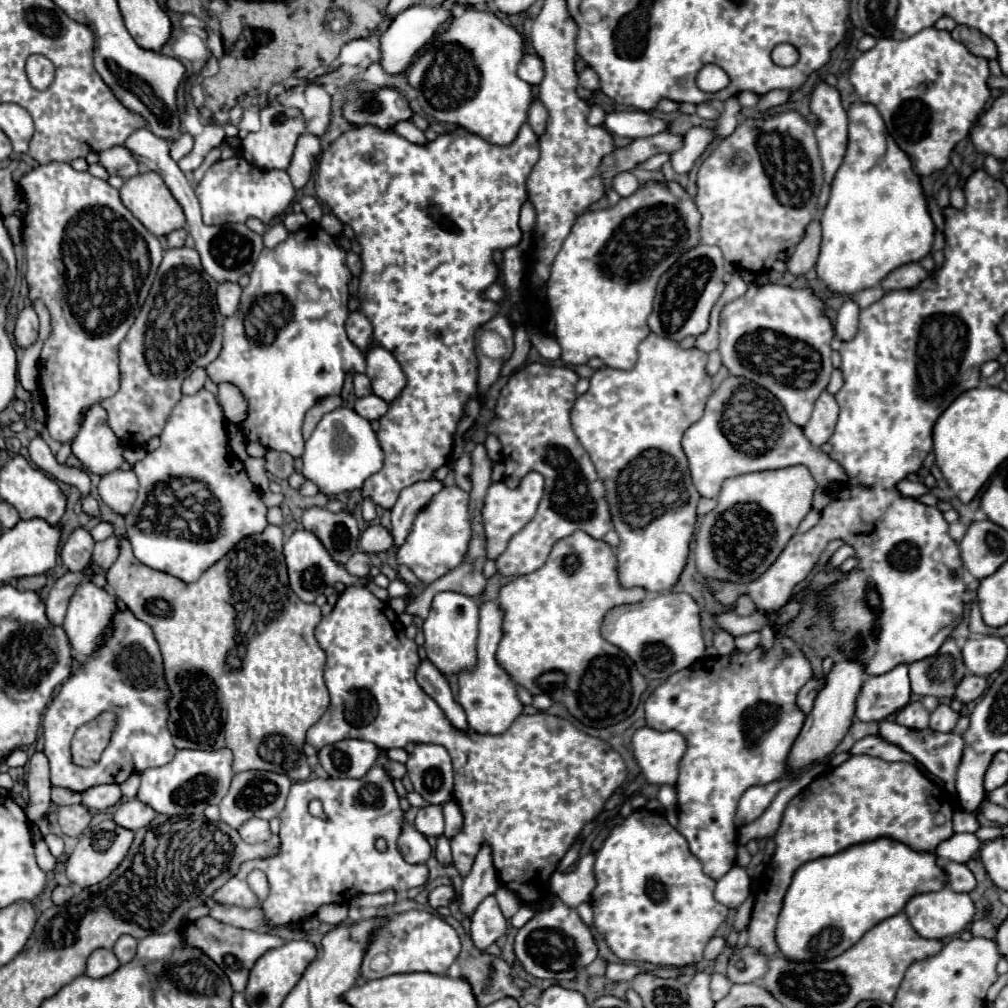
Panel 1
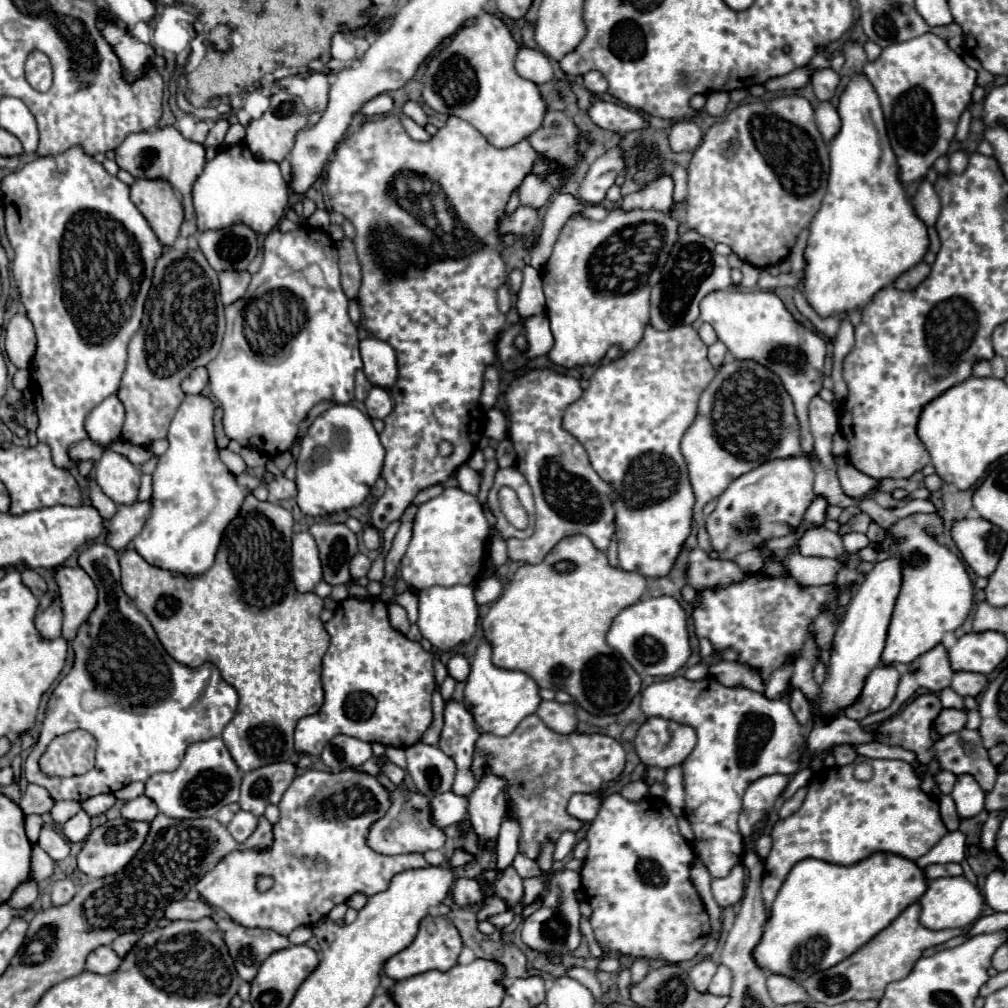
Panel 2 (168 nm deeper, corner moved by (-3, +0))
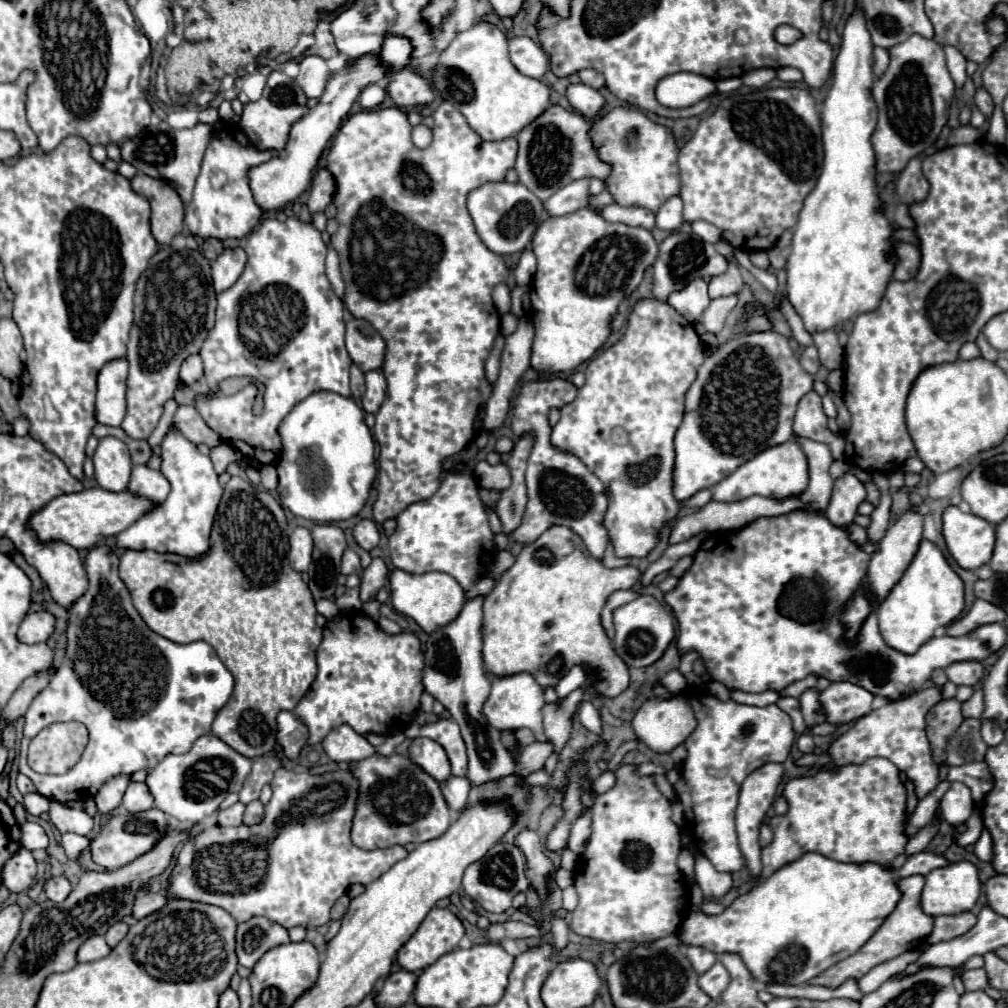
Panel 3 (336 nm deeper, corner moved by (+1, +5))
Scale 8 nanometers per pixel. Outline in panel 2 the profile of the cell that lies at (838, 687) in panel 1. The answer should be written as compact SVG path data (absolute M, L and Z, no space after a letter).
M888 557L884 561L878 561L874 569L866 575L864 583L858 587L856 595L850 599L850 605L836 629L832 653L830 653L830 667L826 681L822 683L822 697L820 697L820 715L836 715L848 705L852 705L864 687L866 675L880 663L880 655L884 651L886 633L892 617L892 609L896 603L896 597L900 593L902 583L902 567L900 557Z

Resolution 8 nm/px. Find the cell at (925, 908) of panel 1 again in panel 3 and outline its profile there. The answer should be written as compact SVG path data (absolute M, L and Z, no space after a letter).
M962 860L946 868L936 868L926 876L926 886L922 892L922 910L932 918L968 912L974 908L978 896L978 868L972 862Z

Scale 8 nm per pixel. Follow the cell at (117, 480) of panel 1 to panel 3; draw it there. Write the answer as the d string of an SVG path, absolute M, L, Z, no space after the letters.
M102 438L94 452L96 482L110 492L124 492L132 474L132 460L128 448L118 438Z

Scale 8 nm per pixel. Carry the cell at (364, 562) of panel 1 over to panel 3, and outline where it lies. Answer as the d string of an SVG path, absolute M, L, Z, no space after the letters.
M346 550L342 556L342 574L356 574L360 570L360 556L354 550Z

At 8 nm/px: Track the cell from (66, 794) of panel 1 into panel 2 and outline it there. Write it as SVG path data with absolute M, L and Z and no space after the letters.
M56 801L52 811L50 811L50 817L52 817L52 821L56 825L64 825L78 811L80 811L80 803L78 801Z

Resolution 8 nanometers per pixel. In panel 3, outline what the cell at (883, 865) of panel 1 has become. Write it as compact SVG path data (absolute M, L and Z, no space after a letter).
M808 852L776 870L748 894L736 898L732 906L726 908L720 916L706 916L696 906L692 906L678 930L678 938L684 944L700 946L710 952L738 952L752 976L762 982L804 984L816 974L860 950L880 928L880 924L892 914L900 898L902 892L892 868L876 862L844 864L824 858L822 854Z

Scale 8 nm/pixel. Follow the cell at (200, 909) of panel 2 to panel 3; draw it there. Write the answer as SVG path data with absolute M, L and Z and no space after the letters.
M142 894L140 898L136 898L134 902L134 918L142 920L146 916L150 916L152 912L158 912L166 906L166 896L164 894Z

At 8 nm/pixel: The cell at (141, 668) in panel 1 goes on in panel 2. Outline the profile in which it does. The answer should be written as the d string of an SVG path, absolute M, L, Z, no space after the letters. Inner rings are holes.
M102 543L88 545L80 557L78 565L92 577L98 589L98 603L94 611L88 615L88 619L80 625L80 631L76 633L76 639L72 639L72 647L76 653L74 665L70 673L56 685L52 691L42 731L32 747L32 753L28 755L24 763L24 775L30 783L36 783L44 789L48 789L50 797L54 801L84 801L92 795L100 795L104 791L118 791L126 787L132 781L146 781L152 773L158 771L174 771L188 745L212 737L220 737L222 729L230 723L232 715L236 713L238 705L238 693L232 685L228 685L220 671L212 663L204 663L198 669L186 667L178 661L174 661L162 643L158 641L150 621L136 609L132 599L122 591L120 587L120 565L118 565L118 553ZM74 729L84 729L94 735L98 747L96 747L96 765L92 771L80 777L62 779L62 777L46 777L38 767L38 757L44 753L46 745L56 737L64 735Z

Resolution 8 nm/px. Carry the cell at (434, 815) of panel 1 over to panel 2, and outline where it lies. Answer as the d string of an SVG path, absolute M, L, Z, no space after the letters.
M454 791L440 793L432 797L432 821L438 827L448 827L460 823L468 817L468 797L456 795Z

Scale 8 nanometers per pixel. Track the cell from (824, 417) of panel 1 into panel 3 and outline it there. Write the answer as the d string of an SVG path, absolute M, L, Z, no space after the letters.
M814 390L808 392L798 404L798 412L794 416L794 434L828 444L834 460L844 458L844 440L828 430L828 416L824 414L822 398Z

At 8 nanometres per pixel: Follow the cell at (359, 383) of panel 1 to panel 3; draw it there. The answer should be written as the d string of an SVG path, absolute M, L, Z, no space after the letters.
M356 364L350 368L350 386L352 386L352 398L358 402L364 394L364 372Z

